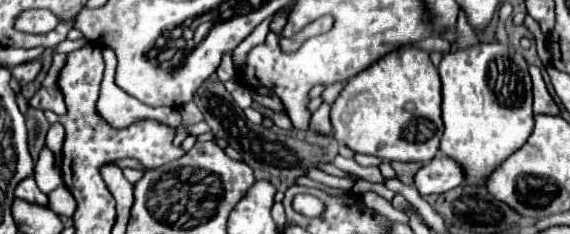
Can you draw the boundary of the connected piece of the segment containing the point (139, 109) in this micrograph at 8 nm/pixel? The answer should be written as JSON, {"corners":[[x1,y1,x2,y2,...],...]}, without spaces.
{"corners":[[104,48,102,50,102,58,104,58,104,80,102,80,102,90,100,90,100,98,98,98,98,114,112,124,114,128,124,128,130,126,132,122,144,120,144,118,152,118,170,126,178,126,180,124,180,114,178,110,172,108,148,108,146,104,142,104,140,100,128,96,122,88,116,86,114,82,114,68,116,68,116,56,112,52,112,48]]}

